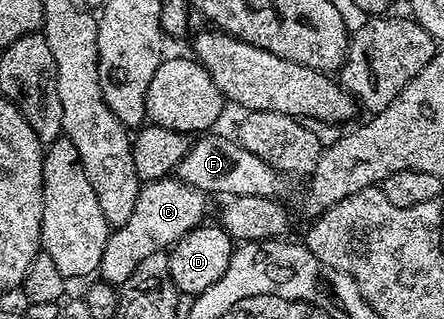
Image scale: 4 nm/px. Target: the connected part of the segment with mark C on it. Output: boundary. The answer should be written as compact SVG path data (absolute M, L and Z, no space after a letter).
M176 177L144 183L138 193L138 201L134 201L134 213L130 213L126 225L115 228L109 234L106 249L102 253L99 278L113 285L125 283L130 273L134 273L134 269L146 261L146 257L159 251L167 252L186 232L201 226L205 222L208 202L210 199L205 192L181 183Z

